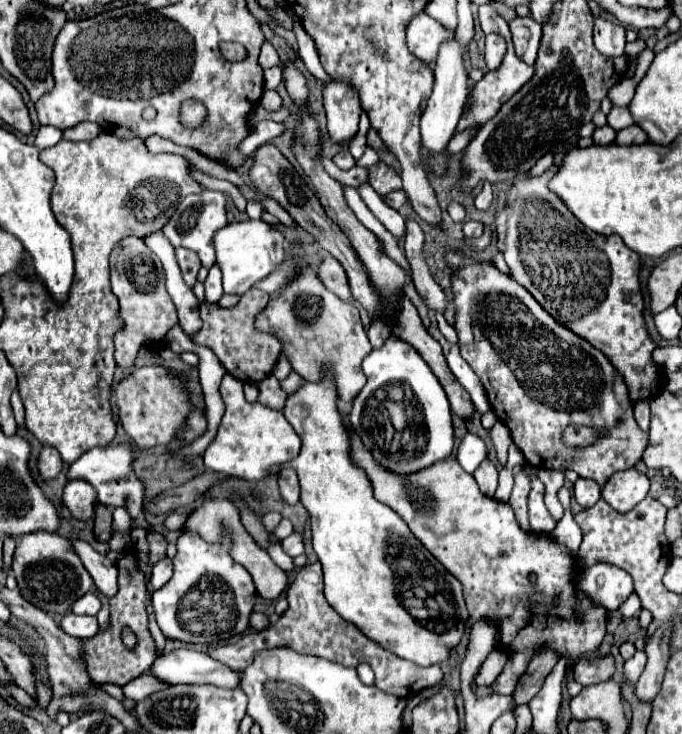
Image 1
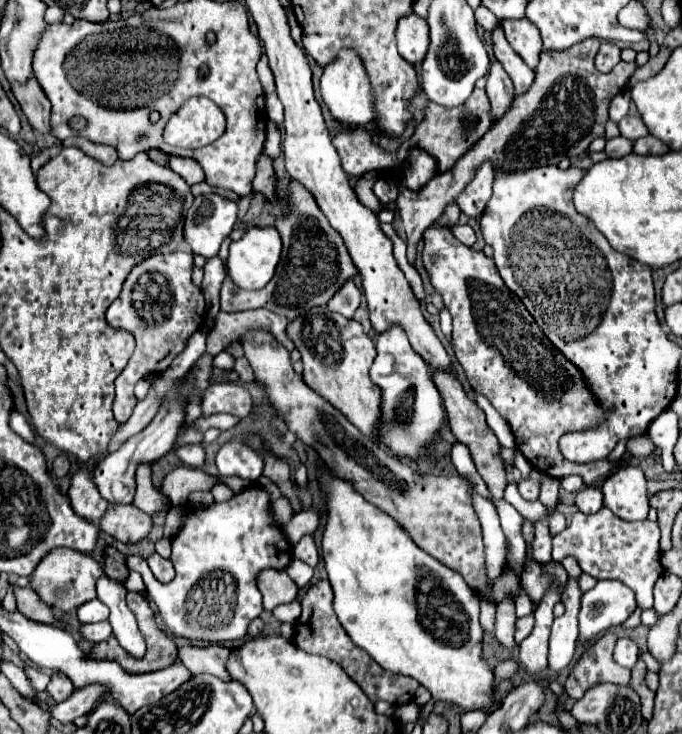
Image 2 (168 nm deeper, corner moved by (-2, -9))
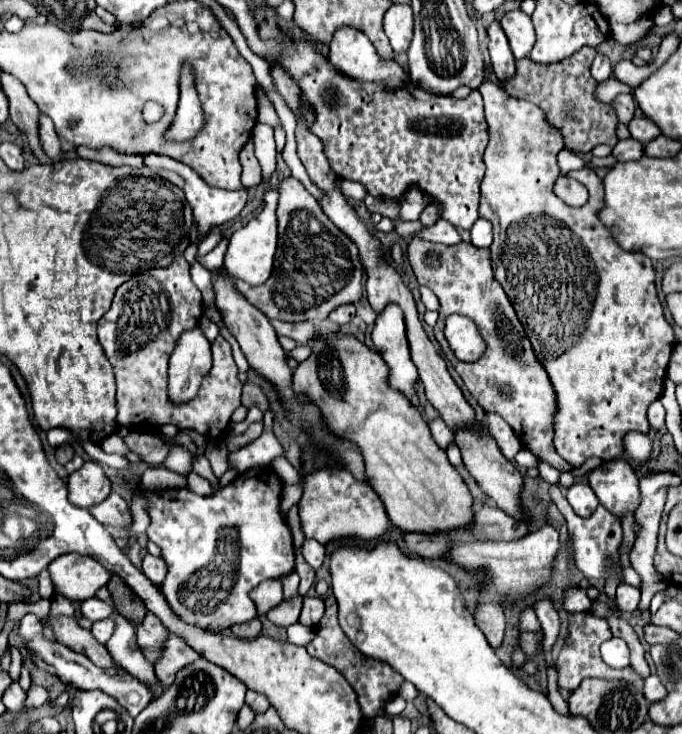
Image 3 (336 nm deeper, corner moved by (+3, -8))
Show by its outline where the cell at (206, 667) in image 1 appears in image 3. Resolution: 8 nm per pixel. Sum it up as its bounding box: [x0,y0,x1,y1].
[18,613,152,717]

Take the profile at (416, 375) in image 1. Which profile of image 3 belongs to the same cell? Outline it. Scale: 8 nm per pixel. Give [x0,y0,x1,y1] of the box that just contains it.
[372,305,418,397]

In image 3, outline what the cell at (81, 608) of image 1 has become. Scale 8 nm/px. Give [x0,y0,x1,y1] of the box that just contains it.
[80,597,112,621]

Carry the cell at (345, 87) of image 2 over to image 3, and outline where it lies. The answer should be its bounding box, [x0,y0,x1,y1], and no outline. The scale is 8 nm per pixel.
[328,27,406,91]

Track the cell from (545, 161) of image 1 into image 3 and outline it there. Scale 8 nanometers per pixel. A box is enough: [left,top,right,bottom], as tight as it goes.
[558,149,584,173]

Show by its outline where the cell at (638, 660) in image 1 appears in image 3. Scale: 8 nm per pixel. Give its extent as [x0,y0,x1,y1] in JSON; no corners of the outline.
[644,675,666,703]

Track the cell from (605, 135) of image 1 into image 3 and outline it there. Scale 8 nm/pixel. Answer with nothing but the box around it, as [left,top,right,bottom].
[612,139,644,161]

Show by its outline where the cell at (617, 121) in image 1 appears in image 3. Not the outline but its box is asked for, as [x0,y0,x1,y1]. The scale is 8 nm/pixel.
[628,117,660,145]

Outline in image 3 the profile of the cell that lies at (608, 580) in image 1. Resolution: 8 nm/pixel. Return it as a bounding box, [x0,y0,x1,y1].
[616,583,640,613]

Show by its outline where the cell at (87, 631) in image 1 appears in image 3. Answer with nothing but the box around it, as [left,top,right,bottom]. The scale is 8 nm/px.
[92,619,114,643]

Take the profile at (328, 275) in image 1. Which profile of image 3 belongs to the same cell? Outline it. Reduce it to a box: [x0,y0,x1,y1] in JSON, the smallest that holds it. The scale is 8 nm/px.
[328,303,356,325]

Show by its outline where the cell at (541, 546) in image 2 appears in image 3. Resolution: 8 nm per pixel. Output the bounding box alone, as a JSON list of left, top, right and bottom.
[534,597,560,667]

